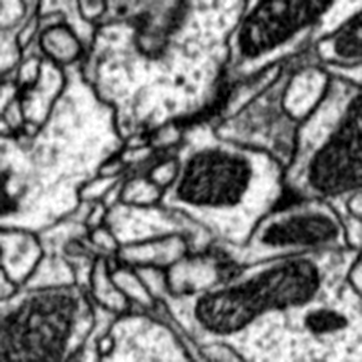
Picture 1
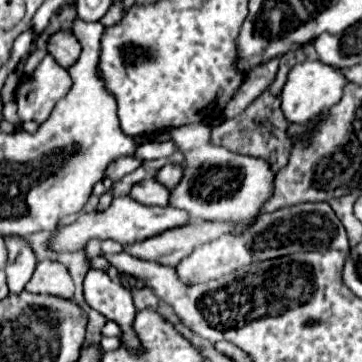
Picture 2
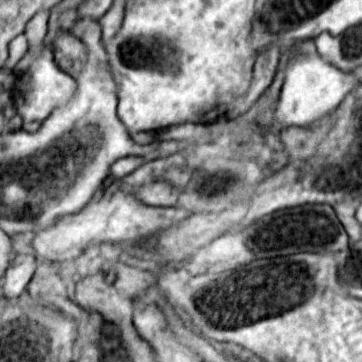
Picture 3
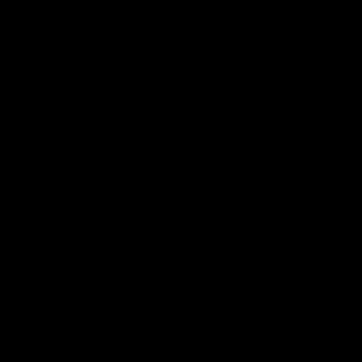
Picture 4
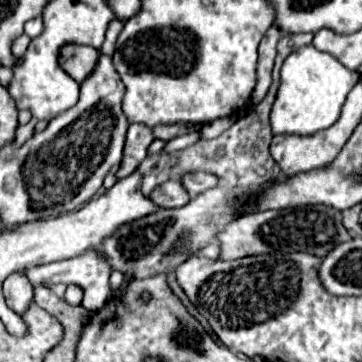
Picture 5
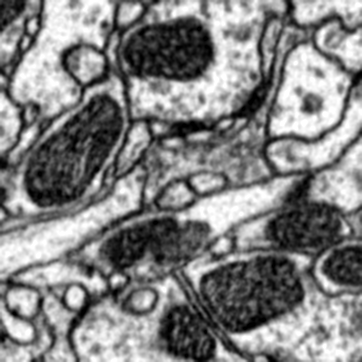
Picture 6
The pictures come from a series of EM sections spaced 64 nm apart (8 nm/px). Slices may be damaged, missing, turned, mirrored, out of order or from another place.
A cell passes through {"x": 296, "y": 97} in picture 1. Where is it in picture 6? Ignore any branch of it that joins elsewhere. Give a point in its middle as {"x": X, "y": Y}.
{"x": 313, "y": 93}

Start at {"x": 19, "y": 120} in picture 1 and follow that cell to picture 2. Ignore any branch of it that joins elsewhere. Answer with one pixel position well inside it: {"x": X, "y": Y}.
{"x": 10, "y": 113}

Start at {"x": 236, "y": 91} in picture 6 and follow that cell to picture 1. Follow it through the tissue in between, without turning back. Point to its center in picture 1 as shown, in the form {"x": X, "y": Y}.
{"x": 180, "y": 86}

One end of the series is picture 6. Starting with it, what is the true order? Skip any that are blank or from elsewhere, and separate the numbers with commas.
6, 5, 3, 2, 1

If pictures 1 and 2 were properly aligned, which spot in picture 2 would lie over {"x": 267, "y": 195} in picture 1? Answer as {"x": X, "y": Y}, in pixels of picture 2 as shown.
{"x": 267, "y": 195}

